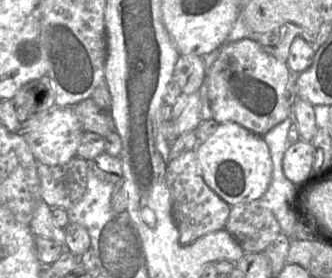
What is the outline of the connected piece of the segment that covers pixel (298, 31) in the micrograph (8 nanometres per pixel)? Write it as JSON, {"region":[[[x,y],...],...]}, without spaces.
{"region":[[[284,24],[264,33],[251,34],[251,38],[258,42],[261,47],[281,63],[286,63],[292,43],[301,38],[308,43],[314,43],[314,35],[307,30],[295,25]]]}

